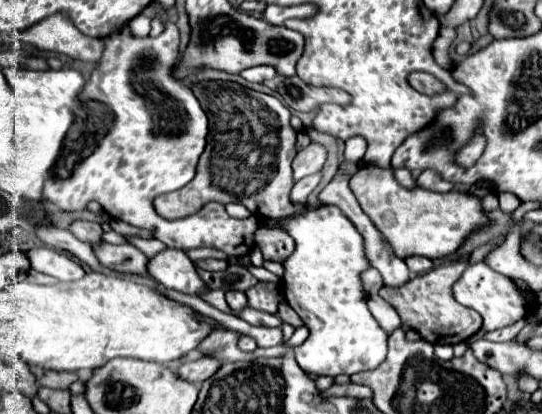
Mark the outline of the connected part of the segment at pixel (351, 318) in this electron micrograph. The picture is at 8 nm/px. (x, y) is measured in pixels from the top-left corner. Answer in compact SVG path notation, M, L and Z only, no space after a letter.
M320 206L290 218L264 220L264 224L268 228L282 228L294 238L295 250L282 262L285 268L282 292L310 330L310 336L294 348L300 368L316 376L350 376L376 368L386 358L388 334L378 326L374 316L368 316L360 272L370 268L370 262L364 256L362 236L352 222L338 208Z

